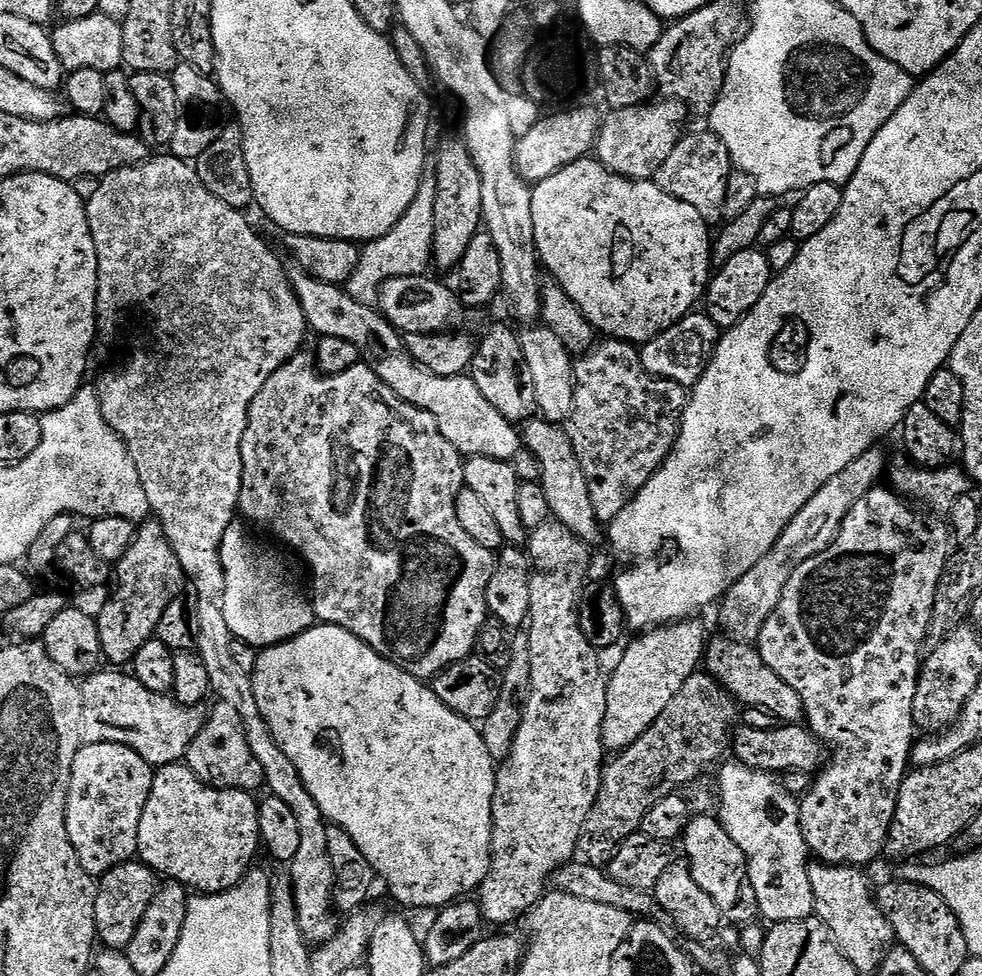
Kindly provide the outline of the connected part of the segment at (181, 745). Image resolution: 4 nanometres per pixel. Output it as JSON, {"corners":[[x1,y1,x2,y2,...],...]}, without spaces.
{"corners":[[101,670,92,673,80,684,80,693,84,709,82,710,82,740,84,744,117,744,126,746,138,754,147,764,162,769,167,764,181,763,187,757,190,750,190,742,198,738,206,719,206,712,203,707,189,706,179,704,171,695,163,696,154,694,146,690,136,681,136,677,131,674,125,674,120,670]]}

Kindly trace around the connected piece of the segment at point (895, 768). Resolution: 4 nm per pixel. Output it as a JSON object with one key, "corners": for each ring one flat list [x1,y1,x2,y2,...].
{"corners":[[877,486,866,494,866,498,861,498,854,505,854,510,846,514,836,540,820,554,814,554,814,558,802,562,802,566,798,566,798,570,790,574,790,582,786,582,786,590,782,590,782,602,778,602,774,614,766,618,766,626,762,626,762,634,758,641,762,662,766,662,766,666,770,666,770,670,774,670,774,674,778,674,778,678,782,678,786,686,790,686,790,690,797,692,798,698,802,700,807,727,831,755,832,752,836,755,836,761,829,768,821,767,815,773,808,791,800,800,800,825,804,831,804,841,808,844,809,853,817,861,841,868,863,869,864,864,874,863,879,858,880,852,882,856,885,851,894,810,898,806,900,787,910,771,912,746,918,736,918,729,914,722,914,694,922,663,920,647,923,649,928,639,928,627,932,624,934,610,934,594,940,585,946,563,945,557,943,555,940,557,940,548,936,545,927,522,912,509,915,507,905,497,885,488]]}

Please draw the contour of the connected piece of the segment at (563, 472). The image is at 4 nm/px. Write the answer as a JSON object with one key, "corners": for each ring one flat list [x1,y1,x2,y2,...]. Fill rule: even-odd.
{"corners":[[543,418,525,420,522,424,522,444,527,451,531,452,537,466,540,468,538,483,542,486,542,490,546,496,549,513,551,513,558,523,566,525,585,544,589,546,595,545,594,542,599,536,601,539,602,525,596,519,594,508,590,506,590,492,586,490,586,480,582,474,582,468,578,466,578,458,574,454,567,431,561,425,552,424]]}

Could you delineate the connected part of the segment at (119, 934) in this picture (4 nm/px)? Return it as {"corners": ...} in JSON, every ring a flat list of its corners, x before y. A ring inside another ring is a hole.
{"corners":[[139,862,119,864,114,866,114,870,99,877,94,902,94,922,97,941,105,949,127,949,130,938,134,938,134,930,138,930,138,922,142,922,142,914,146,914,146,906,150,906,157,887,156,871]]}

